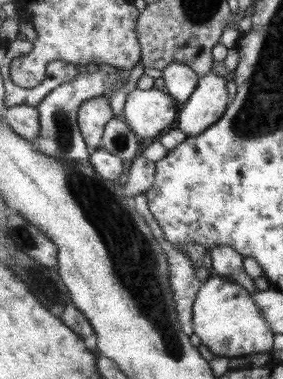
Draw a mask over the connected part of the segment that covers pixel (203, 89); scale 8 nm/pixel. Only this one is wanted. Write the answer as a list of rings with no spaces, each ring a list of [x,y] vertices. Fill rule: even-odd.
[[[214,72],[200,77],[177,118],[177,129],[183,131],[187,137],[196,138],[203,130],[225,116],[225,110],[230,103],[226,87],[229,78]]]

